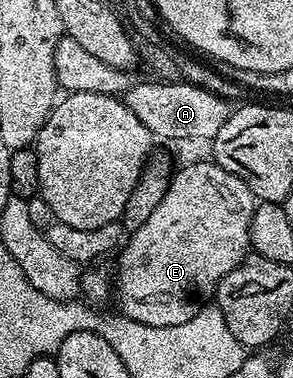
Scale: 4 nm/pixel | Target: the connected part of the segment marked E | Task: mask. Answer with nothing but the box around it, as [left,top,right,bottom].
[115,163,255,327]

